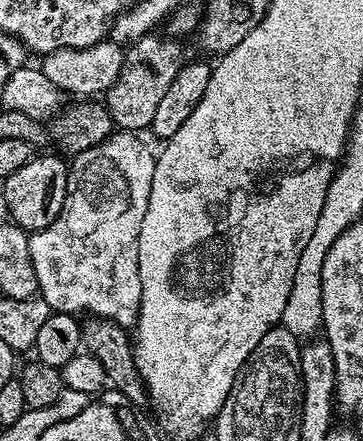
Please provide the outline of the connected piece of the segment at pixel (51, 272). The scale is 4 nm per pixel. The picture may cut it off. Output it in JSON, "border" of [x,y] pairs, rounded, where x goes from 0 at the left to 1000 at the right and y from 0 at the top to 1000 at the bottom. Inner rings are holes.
{"border":[[[325,295],[281,324],[198,354],[185,370],[185,438],[163,492],[152,492],[140,510],[83,531],[80,562],[85,594],[96,599],[102,655],[146,705],[245,705],[234,710],[270,723],[309,723],[347,746],[375,735],[388,689],[383,519],[394,519],[433,372],[427,342],[388,313],[364,297]]]}

